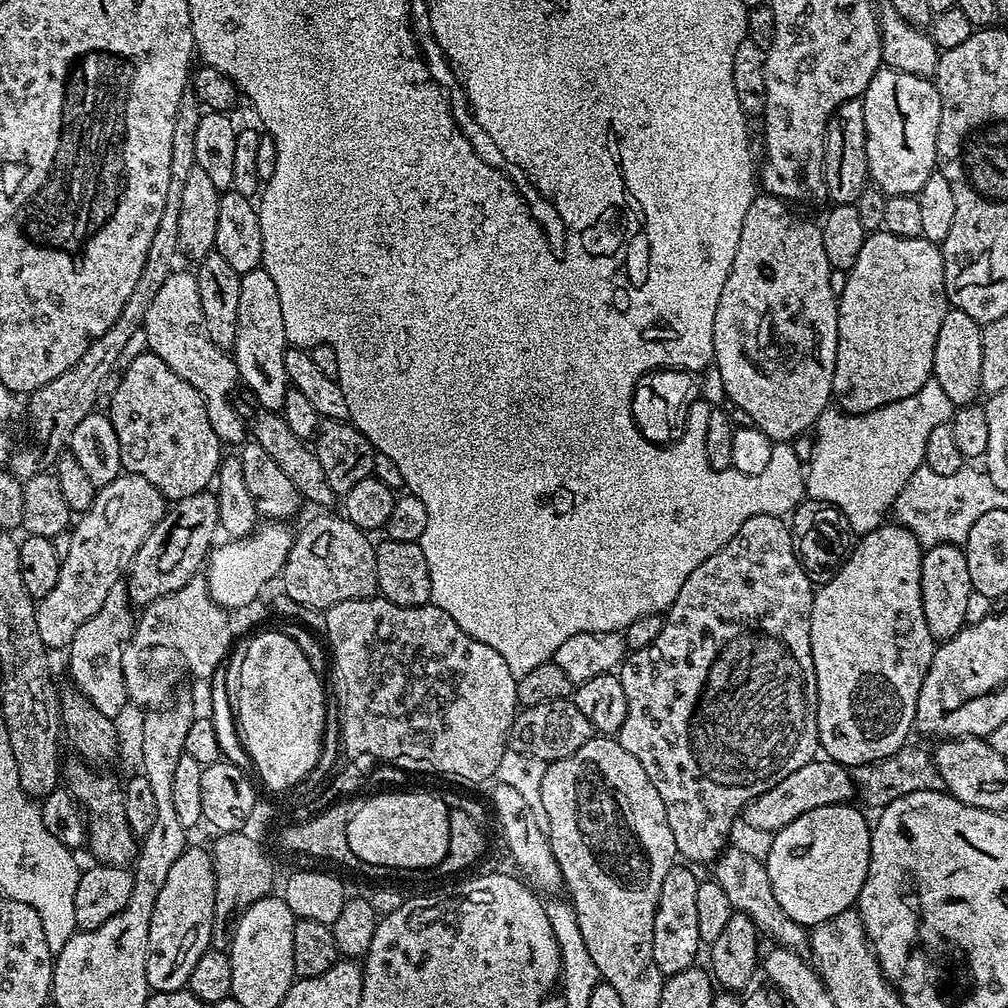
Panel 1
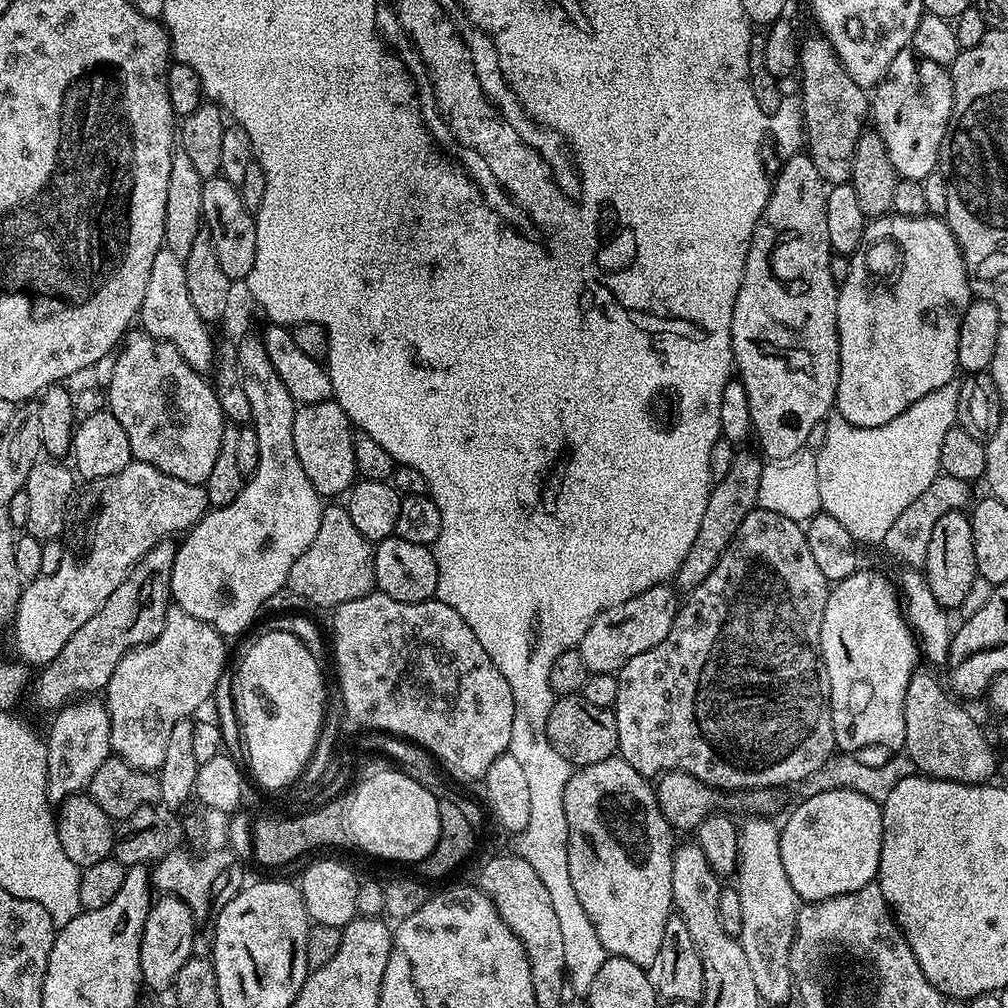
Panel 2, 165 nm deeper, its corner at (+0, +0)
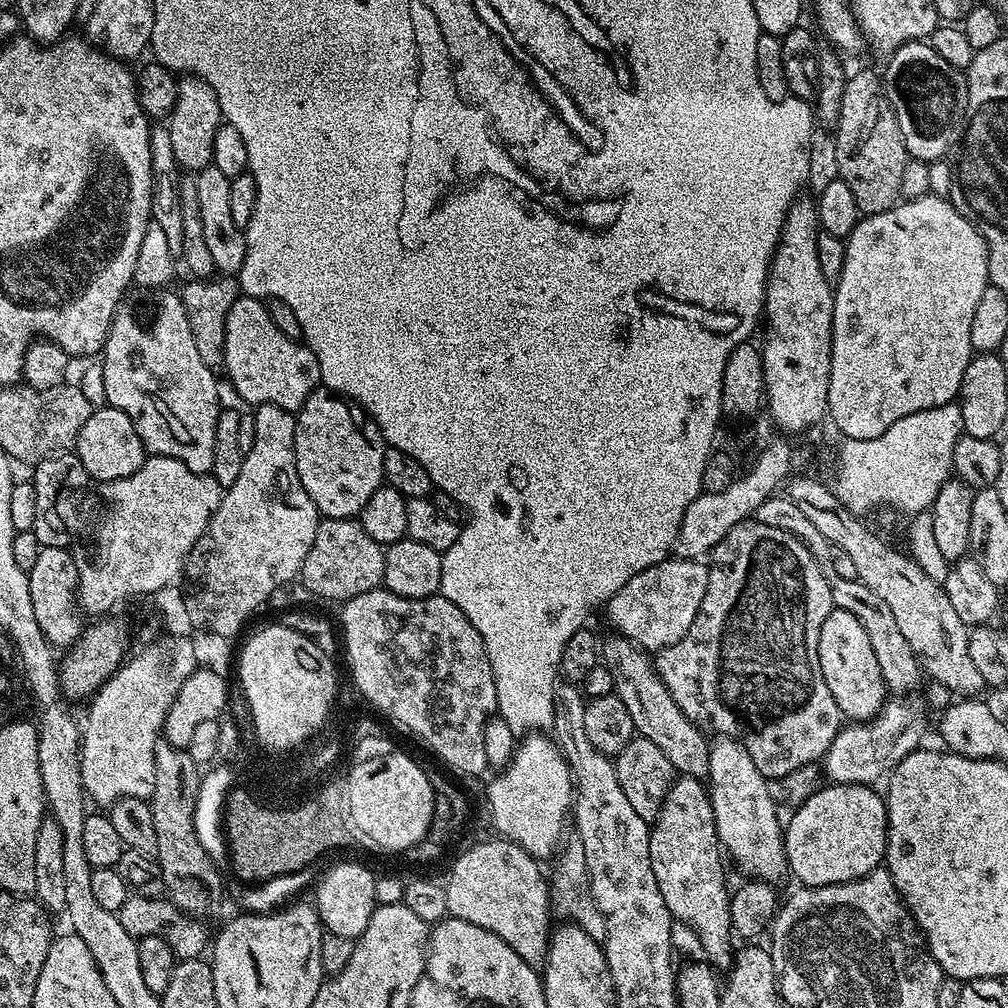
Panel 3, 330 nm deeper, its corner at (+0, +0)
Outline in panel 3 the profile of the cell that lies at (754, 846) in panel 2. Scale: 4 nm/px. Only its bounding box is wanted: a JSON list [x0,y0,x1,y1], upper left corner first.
[706,735,789,882]

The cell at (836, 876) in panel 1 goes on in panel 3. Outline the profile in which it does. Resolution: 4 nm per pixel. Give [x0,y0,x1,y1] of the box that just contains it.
[784,782,888,888]

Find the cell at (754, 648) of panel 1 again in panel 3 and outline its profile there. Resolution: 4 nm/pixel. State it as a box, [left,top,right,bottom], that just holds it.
[654,518,842,778]

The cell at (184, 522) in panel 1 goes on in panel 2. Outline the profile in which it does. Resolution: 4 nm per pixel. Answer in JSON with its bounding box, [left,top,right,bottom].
[34,538,177,714]

